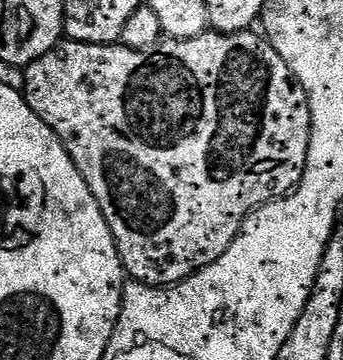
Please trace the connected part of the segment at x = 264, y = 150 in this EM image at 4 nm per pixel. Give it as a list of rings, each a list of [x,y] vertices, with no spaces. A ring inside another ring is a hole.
[[[256,31],[229,33],[224,43],[224,63],[222,63],[222,83],[224,83],[224,117],[208,117],[208,119],[142,119],[142,67],[148,61],[148,51],[132,49],[130,46],[117,43],[114,45],[87,45],[81,41],[61,40],[56,48],[35,63],[27,66],[22,84],[24,100],[29,107],[58,135],[64,144],[64,150],[70,155],[74,167],[86,179],[86,187],[94,195],[106,223],[110,227],[110,235],[116,244],[120,262],[124,264],[125,274],[131,280],[141,281],[143,285],[167,287],[177,285],[192,276],[197,269],[205,269],[230,247],[236,238],[245,219],[261,206],[276,198],[283,198],[292,192],[300,183],[304,171],[304,160],[308,154],[308,135],[312,130],[312,116],[308,110],[308,96],[303,87],[296,82],[286,62],[280,60],[278,51],[267,40],[262,39]]]

